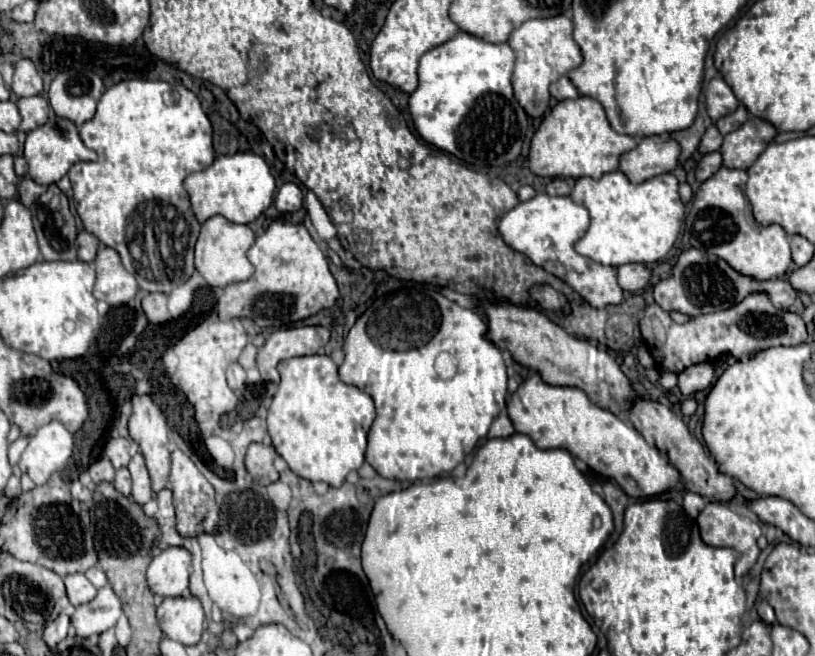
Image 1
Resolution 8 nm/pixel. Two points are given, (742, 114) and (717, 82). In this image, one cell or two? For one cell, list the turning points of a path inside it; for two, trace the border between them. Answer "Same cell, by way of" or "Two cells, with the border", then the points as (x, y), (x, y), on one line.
Two cells, with the border (713, 122), (726, 115), (730, 115), (730, 113), (734, 113), (739, 104)

